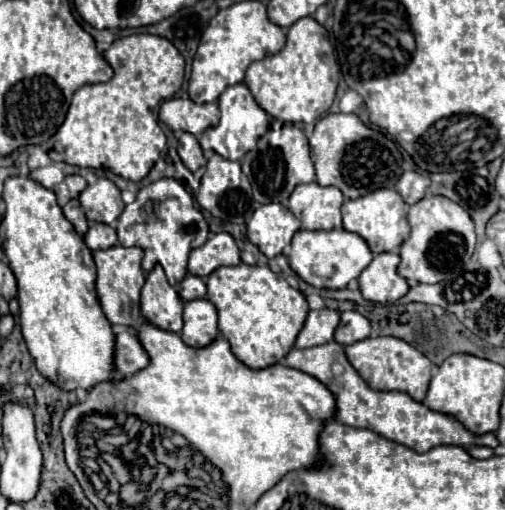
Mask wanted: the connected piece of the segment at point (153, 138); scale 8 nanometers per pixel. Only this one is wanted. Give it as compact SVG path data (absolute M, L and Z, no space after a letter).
M149 33L127 35L113 41L111 47L103 53L103 57L109 59L109 65L115 69L113 79L107 83L83 85L75 91L63 125L47 141L49 157L53 161L65 161L77 167L111 169L115 175L121 175L123 179L141 181L151 171L161 149L165 147L165 135L157 121L157 109L163 99L171 97L179 89L185 73L185 61L169 39Z

